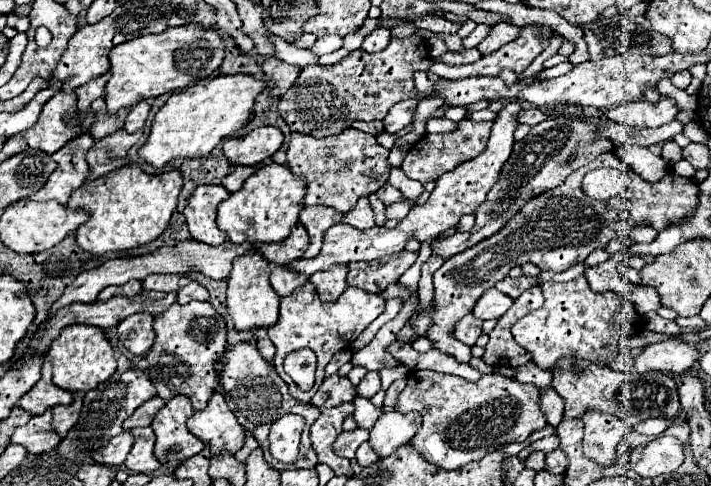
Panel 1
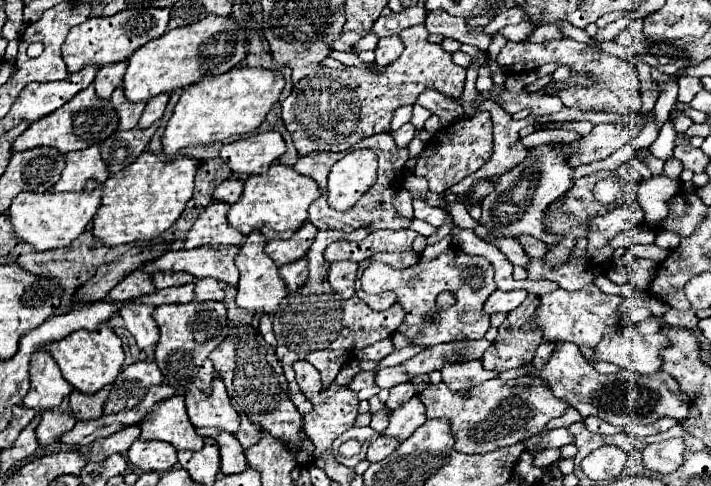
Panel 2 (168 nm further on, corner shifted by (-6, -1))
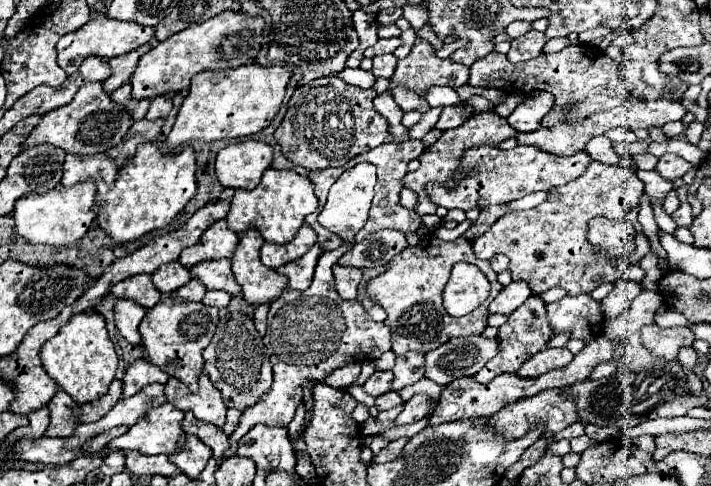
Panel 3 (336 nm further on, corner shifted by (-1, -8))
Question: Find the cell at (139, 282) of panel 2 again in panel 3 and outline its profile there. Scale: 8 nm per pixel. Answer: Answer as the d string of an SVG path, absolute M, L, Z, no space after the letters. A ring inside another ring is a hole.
M151 275L127 277L127 279L119 281L119 283L115 283L111 293L117 299L133 299L139 305L143 305L145 309L153 307L161 299L161 293L155 289L155 285L151 281Z

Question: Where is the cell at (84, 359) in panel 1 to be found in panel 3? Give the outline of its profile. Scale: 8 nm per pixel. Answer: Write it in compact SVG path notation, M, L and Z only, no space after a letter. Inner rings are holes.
M99 313L73 315L69 323L43 345L39 355L47 375L81 405L103 397L109 389L109 383L115 379L117 355L107 335L105 319Z

